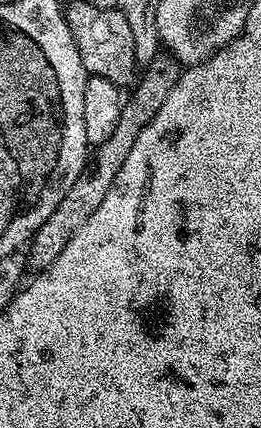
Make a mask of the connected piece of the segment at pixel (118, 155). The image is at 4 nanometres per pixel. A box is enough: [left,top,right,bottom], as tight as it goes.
[26,54,180,273]

